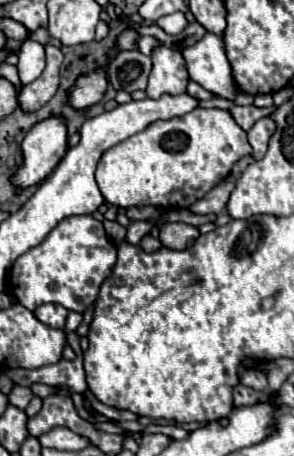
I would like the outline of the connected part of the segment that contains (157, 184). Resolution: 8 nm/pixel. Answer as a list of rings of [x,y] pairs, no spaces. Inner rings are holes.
[[[197,107],[183,117],[155,121],[141,133],[107,149],[99,159],[97,179],[105,201],[111,205],[185,209],[219,185],[245,155],[251,155],[251,145],[233,115],[227,109]]]

